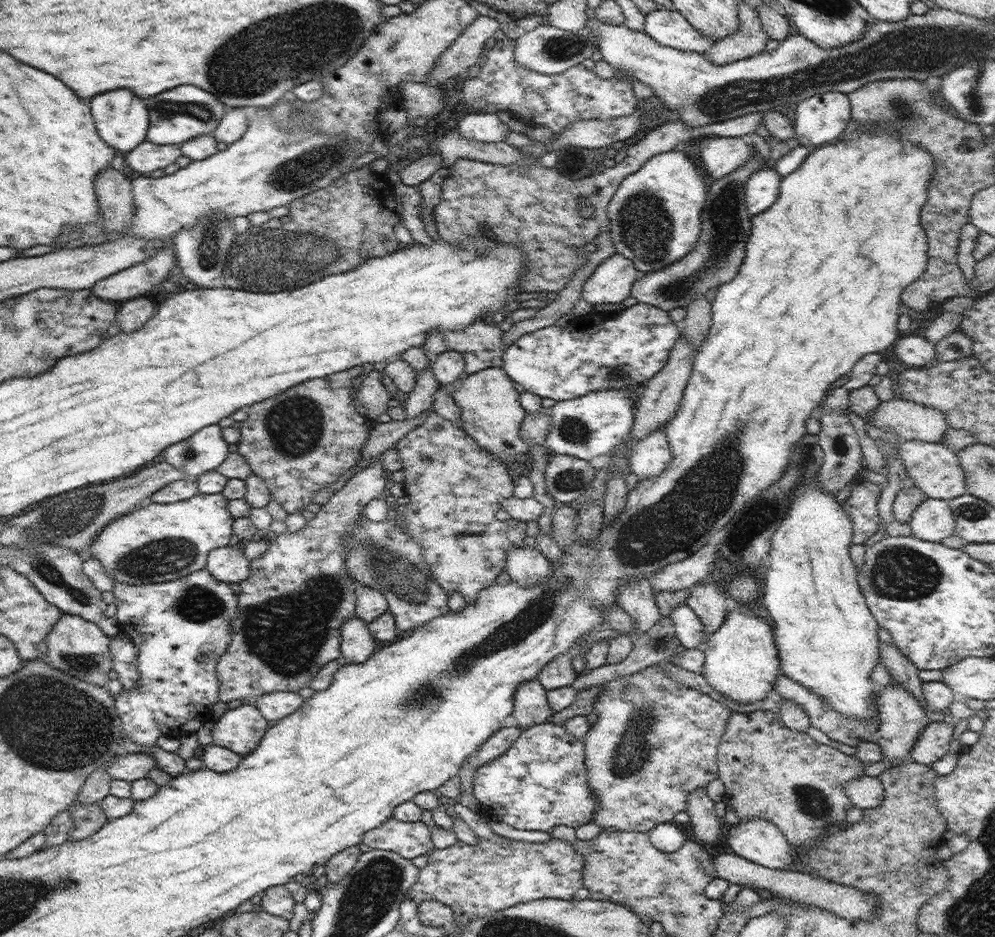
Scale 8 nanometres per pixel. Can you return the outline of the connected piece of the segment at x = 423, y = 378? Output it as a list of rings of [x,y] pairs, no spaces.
[[[431,364],[417,375],[417,383],[412,392],[408,393],[405,408],[407,418],[414,418],[433,406],[434,389],[440,386],[432,372]]]

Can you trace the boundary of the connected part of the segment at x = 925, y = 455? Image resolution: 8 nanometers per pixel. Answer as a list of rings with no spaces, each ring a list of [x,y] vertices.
[[[920,440],[900,441],[899,457],[902,459],[909,479],[913,480],[927,498],[950,501],[966,491],[965,476],[956,451],[941,443],[928,443]]]

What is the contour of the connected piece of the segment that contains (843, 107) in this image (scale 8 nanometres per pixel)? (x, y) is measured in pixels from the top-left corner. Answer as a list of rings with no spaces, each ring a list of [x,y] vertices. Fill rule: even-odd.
[[[825,92],[797,104],[795,136],[802,146],[820,147],[842,134],[851,120],[849,96],[843,92]]]

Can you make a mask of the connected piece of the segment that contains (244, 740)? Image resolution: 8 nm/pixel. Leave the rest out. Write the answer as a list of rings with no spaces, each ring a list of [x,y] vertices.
[[[244,703],[222,714],[212,725],[211,735],[213,744],[244,756],[258,746],[268,729],[268,721],[258,712],[258,708]]]

